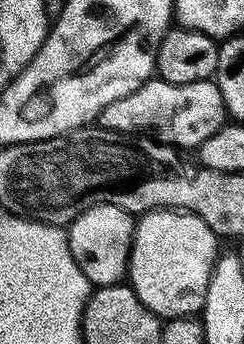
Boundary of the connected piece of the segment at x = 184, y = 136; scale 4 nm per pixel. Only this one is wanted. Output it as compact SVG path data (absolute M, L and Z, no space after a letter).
M151 79L143 84L147 85L141 86L136 93L128 92L117 103L105 107L98 124L118 133L154 135L164 145L174 145L184 151L198 150L228 124L225 99L214 80L192 85L170 85L162 79Z

